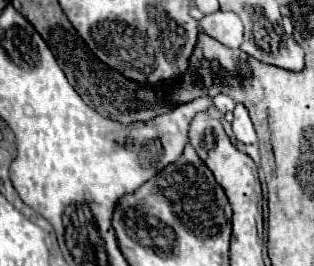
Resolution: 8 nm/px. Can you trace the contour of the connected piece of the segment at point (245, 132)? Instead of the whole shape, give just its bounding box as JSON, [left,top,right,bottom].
[232,105,256,145]

